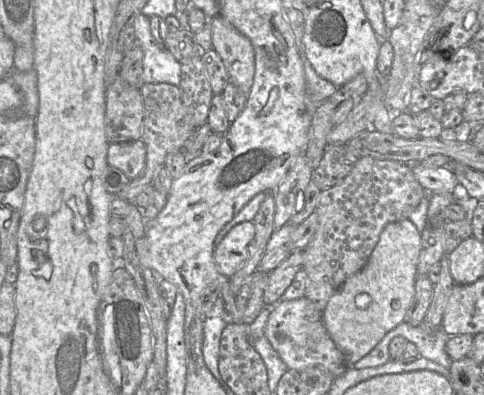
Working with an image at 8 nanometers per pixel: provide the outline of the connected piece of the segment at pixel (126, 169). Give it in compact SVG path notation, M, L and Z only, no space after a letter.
M142 140L110 143L107 164L122 171L130 180L135 179L146 164L146 146Z

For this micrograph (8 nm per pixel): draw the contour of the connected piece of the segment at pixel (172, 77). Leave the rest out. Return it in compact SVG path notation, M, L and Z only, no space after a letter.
M140 14L133 23L135 39L143 51L144 83L168 83L179 86L181 82L181 63L154 40L150 30L150 17Z

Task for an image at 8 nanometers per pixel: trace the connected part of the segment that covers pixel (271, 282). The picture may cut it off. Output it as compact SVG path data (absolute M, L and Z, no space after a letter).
M304 250L291 252L276 269L269 273L268 283L264 291L265 305L277 303L293 282L296 274L303 269Z

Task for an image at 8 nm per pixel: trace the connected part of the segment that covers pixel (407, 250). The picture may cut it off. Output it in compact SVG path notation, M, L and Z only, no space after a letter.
M409 219L389 223L380 234L367 264L350 276L331 296L323 311L323 322L327 332L342 351L349 367L362 359L383 337L405 321L415 294L417 265L421 251L421 233Z

